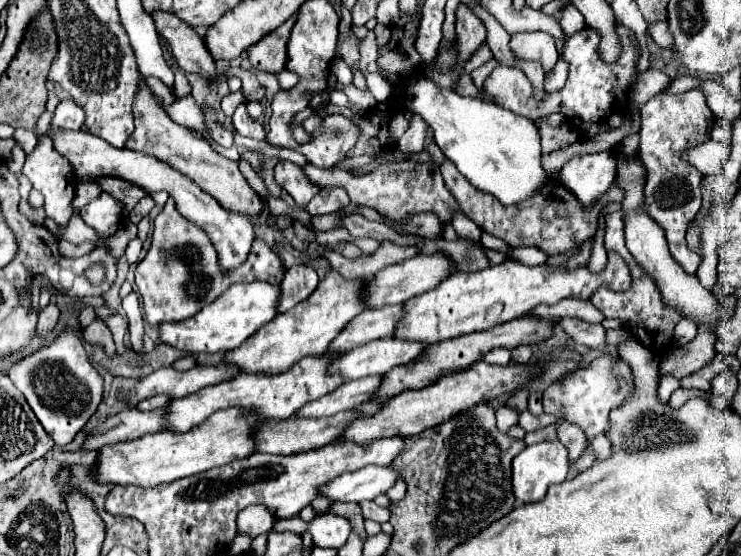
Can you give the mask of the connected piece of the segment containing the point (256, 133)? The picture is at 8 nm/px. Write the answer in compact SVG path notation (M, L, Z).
M247 101L239 103L239 107L233 115L233 127L243 137L251 137L251 139L257 139L257 141L265 139L265 129L253 129L253 119L247 113Z

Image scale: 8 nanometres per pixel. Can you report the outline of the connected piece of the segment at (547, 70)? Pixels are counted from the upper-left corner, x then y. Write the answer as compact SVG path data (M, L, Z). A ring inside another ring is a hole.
M543 31L511 33L509 47L515 57L519 57L523 61L541 63L545 77L551 75L551 71L559 59L559 53L555 49L555 39L551 39L551 35L547 35Z

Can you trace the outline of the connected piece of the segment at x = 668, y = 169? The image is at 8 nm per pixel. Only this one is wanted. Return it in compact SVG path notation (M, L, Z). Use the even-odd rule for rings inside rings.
M691 89L679 95L659 93L641 107L641 129L639 129L639 159L647 167L645 183L645 211L663 227L671 255L687 273L695 273L701 257L689 249L685 231L689 221L695 219L701 209L701 173L689 163L683 163L681 151L699 145L709 139L709 123L713 119L711 109L705 103L705 95L699 89Z

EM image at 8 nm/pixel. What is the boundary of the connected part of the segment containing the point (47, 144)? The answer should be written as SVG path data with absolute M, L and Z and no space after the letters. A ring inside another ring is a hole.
M43 135L37 143L37 149L27 157L27 163L23 167L23 175L27 175L27 179L33 185L33 189L39 191L45 197L45 213L49 219L53 219L57 223L57 227L67 227L71 215L73 215L73 207L71 207L71 201L73 201L73 195L75 195L75 173L73 173L73 167L67 163L67 159L63 159L55 147L51 147L51 139L47 139L47 135Z

